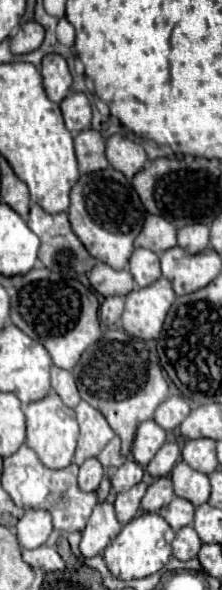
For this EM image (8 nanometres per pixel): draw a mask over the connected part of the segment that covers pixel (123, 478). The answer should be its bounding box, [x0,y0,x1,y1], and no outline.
[111,458,143,492]

